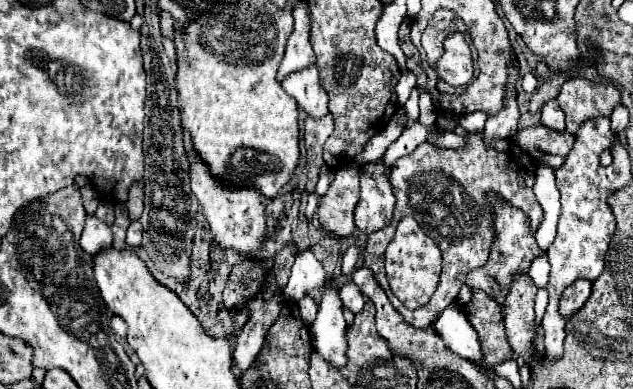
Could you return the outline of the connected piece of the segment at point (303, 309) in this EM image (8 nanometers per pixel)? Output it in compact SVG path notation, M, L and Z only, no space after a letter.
M306 295L304 299L298 301L298 307L300 307L300 317L306 325L312 325L312 321L316 319L316 313L318 313L318 305L312 301L310 295Z

